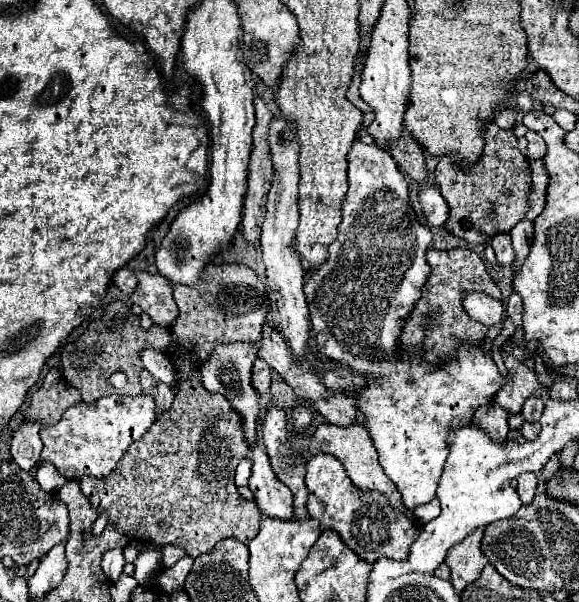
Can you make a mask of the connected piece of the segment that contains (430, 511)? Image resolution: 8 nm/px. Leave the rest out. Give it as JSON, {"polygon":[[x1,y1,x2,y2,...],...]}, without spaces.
{"polygon":[[434,498,434,500,430,500,428,504,414,508,412,512,414,512,414,516,416,516,416,518,420,518,420,520,422,520,422,524,426,524,426,522,430,522,432,518,436,518,436,516,440,514,440,504,438,504,438,500]]}

